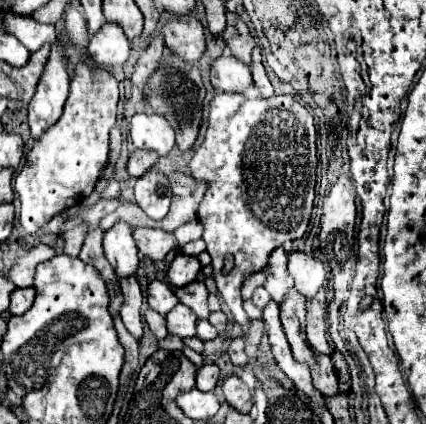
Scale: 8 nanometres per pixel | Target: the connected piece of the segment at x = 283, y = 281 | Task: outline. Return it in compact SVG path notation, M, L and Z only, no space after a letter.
M276 248L272 254L270 254L270 262L268 262L268 268L266 268L266 274L268 274L268 280L264 284L264 288L270 292L272 300L282 304L288 290L294 288L294 282L292 282L292 276L288 274L286 270L286 252L284 248Z

